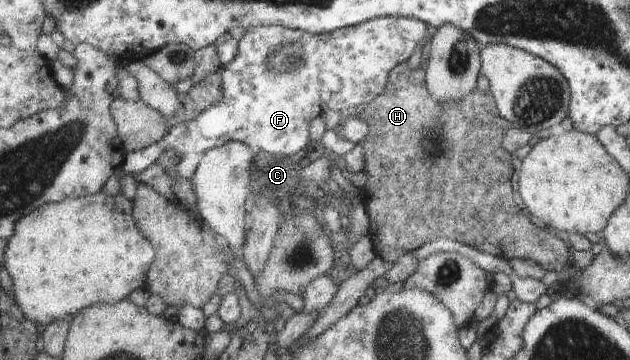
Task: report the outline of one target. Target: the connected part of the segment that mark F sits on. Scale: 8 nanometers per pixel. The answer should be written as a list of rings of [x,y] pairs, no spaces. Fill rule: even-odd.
[[[383,16],[371,21],[360,23],[353,27],[336,29],[328,34],[312,34],[303,30],[286,28],[283,26],[261,26],[246,29],[244,36],[238,41],[235,59],[221,69],[222,86],[224,91],[221,103],[210,107],[191,121],[173,121],[167,135],[139,151],[126,153],[125,163],[121,165],[122,173],[137,174],[158,159],[163,153],[177,156],[191,155],[191,153],[205,153],[224,146],[229,142],[243,142],[255,150],[273,155],[295,155],[309,149],[311,141],[311,122],[322,116],[325,111],[351,111],[355,107],[370,104],[376,97],[383,94],[388,86],[388,77],[397,66],[409,61],[419,45],[426,45],[431,41],[436,29],[429,29],[428,24],[421,20],[407,16]],[[283,45],[293,45],[293,49],[301,47],[301,61],[303,63],[295,69],[281,72],[273,67],[270,53]]]

